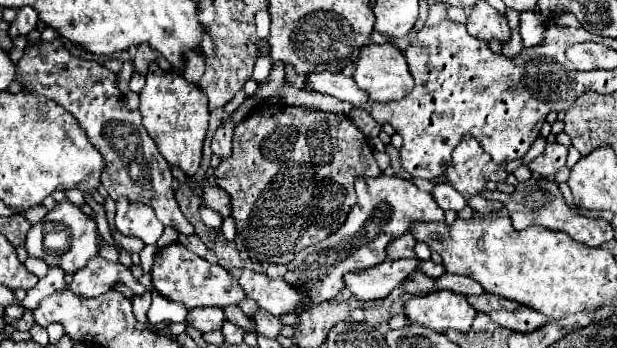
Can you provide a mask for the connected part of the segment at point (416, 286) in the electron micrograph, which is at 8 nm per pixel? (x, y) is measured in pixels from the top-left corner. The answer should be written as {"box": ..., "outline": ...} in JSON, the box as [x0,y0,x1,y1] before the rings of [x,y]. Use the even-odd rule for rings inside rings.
{"box":[403,272,437,294],"outline":[[[415,272],[413,276],[407,278],[407,282],[403,284],[403,288],[411,294],[427,294],[427,292],[433,292],[437,290],[435,288],[435,280],[423,272]]]}

